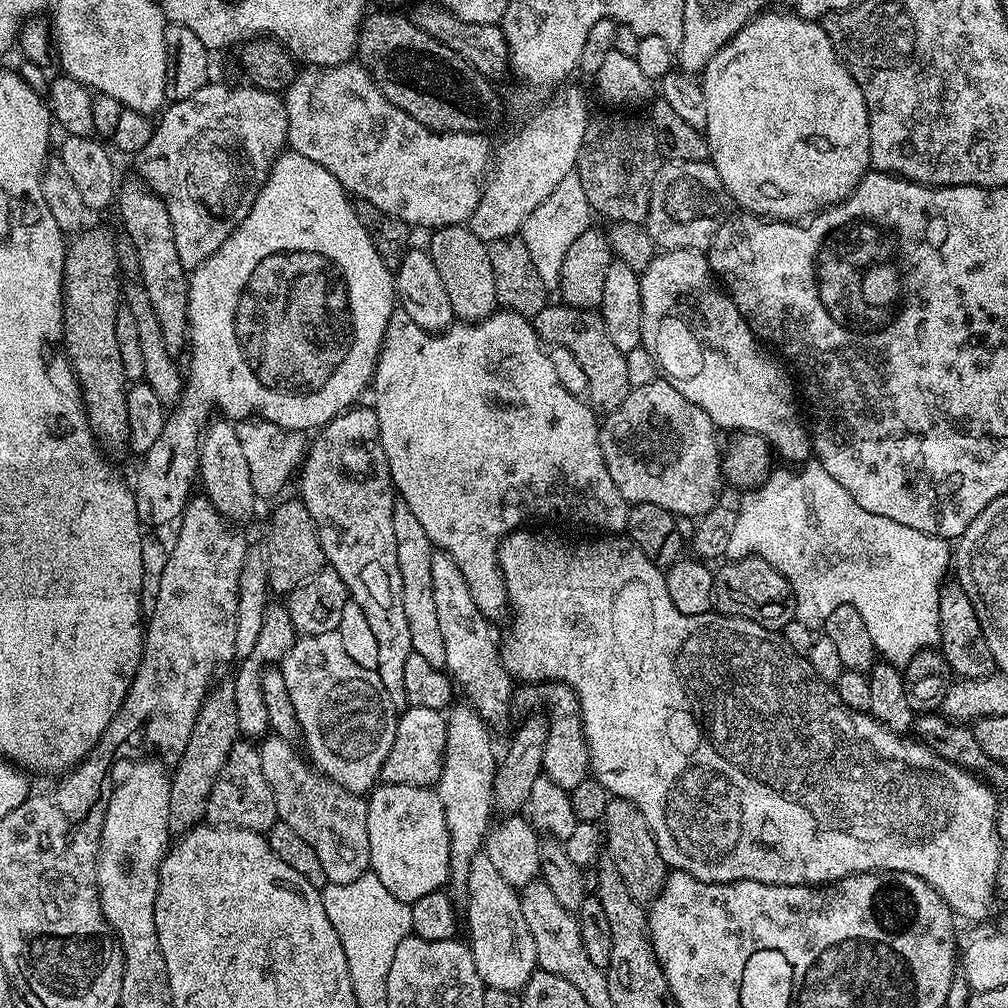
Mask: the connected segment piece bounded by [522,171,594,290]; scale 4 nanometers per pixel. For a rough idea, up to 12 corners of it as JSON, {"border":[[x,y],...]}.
{"border":[[575,171],[526,218],[538,275],[559,289],[562,258],[594,213]]}

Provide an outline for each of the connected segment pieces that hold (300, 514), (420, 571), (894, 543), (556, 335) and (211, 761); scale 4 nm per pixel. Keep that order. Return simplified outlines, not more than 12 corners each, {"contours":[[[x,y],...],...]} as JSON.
{"contours":[[[303,500],[268,520],[264,565],[273,593],[325,567]],[[397,502],[392,515],[412,651],[444,668],[430,582],[432,539]],[[820,464],[743,493],[795,619],[861,614],[877,653],[939,645],[949,541],[862,510]],[[549,302],[534,327],[576,359],[597,413],[632,388],[599,311]],[[235,679],[205,691],[170,779],[169,833],[205,819],[240,736]]]}

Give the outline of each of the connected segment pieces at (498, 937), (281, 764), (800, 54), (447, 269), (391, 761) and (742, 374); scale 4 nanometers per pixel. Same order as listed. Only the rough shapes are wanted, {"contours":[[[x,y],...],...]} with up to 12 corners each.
{"contours":[[[470,862],[468,937],[485,985],[519,993],[537,971],[517,889]],[[291,740],[259,741],[279,823],[314,846],[328,884],[370,868],[367,799]],[[761,11],[704,67],[737,209],[800,222],[872,162],[826,30]],[[464,224],[431,236],[453,317],[497,311],[489,245]],[[403,709],[380,780],[439,781],[445,713]],[[707,255],[640,273],[642,347],[717,429],[813,455],[793,381]]]}

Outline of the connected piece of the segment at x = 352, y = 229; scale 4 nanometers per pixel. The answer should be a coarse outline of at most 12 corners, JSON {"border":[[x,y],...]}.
{"border":[[285,150],[191,273],[192,369],[143,453],[179,521],[208,408],[319,430],[398,304],[349,193]]}

